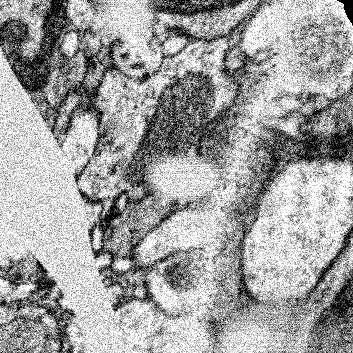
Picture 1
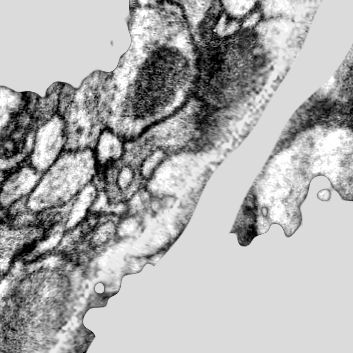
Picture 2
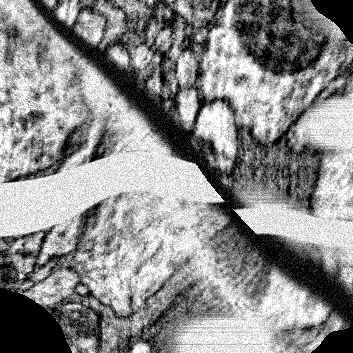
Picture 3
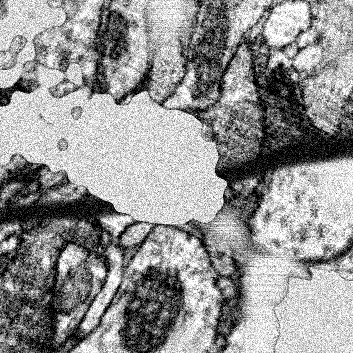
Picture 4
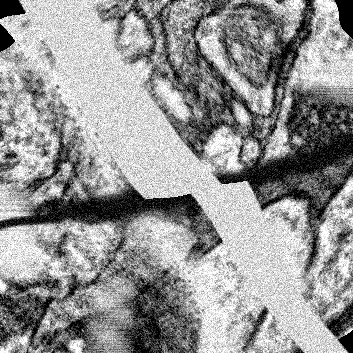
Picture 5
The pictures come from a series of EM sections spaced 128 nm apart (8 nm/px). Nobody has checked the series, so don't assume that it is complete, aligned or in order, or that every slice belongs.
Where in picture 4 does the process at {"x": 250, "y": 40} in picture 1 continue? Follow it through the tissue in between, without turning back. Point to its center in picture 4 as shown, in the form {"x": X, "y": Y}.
{"x": 284, "y": 21}

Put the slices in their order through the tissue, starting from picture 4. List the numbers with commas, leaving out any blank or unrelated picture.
4, 5, 3, 2, 1

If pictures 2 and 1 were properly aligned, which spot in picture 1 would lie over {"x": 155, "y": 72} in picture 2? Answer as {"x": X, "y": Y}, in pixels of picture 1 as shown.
{"x": 173, "y": 109}

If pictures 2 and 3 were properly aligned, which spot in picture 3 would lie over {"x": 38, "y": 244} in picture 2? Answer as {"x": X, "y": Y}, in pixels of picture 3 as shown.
{"x": 154, "y": 8}

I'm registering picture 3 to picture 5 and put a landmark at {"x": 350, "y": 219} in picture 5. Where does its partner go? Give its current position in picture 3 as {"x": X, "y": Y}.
{"x": 327, "y": 211}

